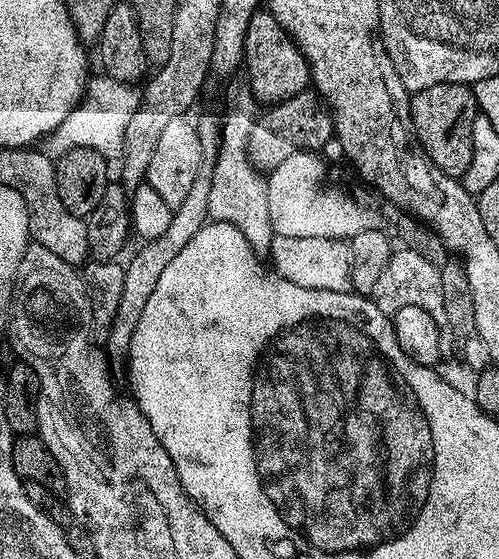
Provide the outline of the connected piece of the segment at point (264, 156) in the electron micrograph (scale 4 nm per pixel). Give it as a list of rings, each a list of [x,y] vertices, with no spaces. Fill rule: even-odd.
[[[307,90],[296,94],[282,104],[275,104],[265,109],[266,113],[255,119],[254,126],[250,131],[250,155],[254,167],[259,170],[271,170],[280,166],[286,158],[303,150],[322,150],[326,143],[331,143],[334,136],[334,113],[330,105],[318,95],[317,91]]]

